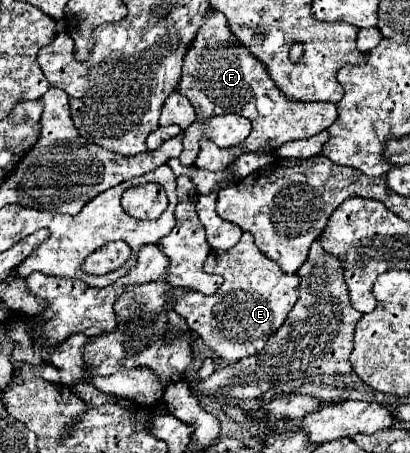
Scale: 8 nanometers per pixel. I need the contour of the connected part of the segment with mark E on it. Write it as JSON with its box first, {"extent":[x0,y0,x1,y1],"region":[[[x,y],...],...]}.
{"extent":[175,232,299,362],"region":[[[245,232],[231,250],[211,250],[205,260],[205,272],[223,276],[225,284],[213,296],[185,292],[183,298],[175,302],[177,314],[213,352],[217,352],[219,358],[227,362],[239,362],[245,356],[261,352],[269,336],[279,330],[299,298],[297,274],[285,274],[273,260],[265,258],[249,232]]]}

